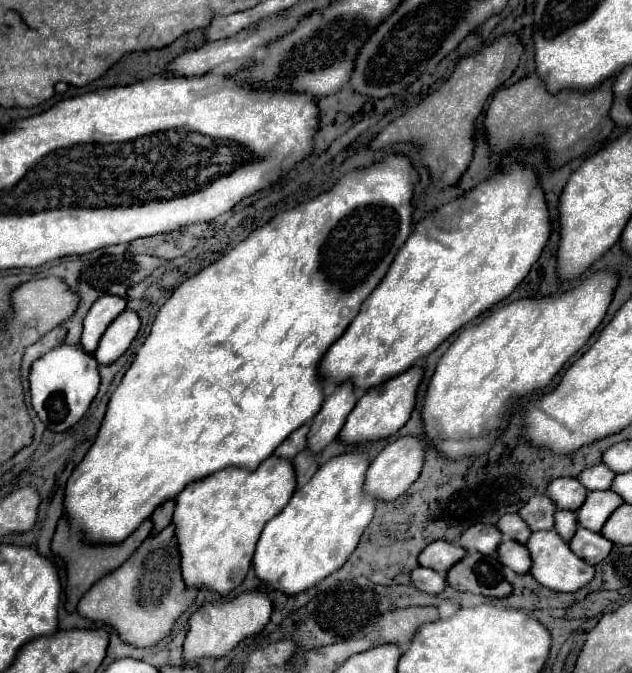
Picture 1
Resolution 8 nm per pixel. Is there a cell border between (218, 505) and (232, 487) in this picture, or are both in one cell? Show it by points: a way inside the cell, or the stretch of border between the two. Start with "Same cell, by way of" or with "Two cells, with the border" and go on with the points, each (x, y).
Same cell, by way of (226, 497)

